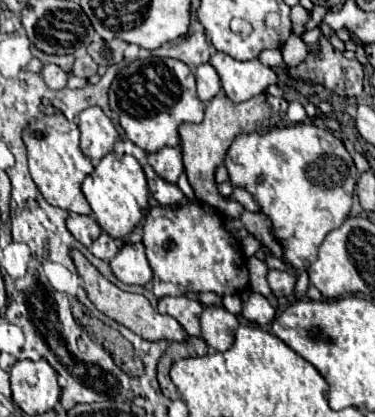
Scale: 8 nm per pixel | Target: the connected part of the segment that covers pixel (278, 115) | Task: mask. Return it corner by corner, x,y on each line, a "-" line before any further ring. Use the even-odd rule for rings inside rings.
222,91
214,99
206,103
206,115
202,123
182,123
178,133
182,139
182,155
184,155
184,167
188,181
194,189
194,195
198,201
212,205
214,209
222,211
226,217
238,219
244,213
244,207
230,199
230,197
220,197
218,183
216,183
216,167
224,165
228,147
234,143
234,139
242,133
252,133
252,131
270,131
272,127
278,127
286,119
286,109
288,103
282,97
272,97
272,95
256,95
244,103
232,103

